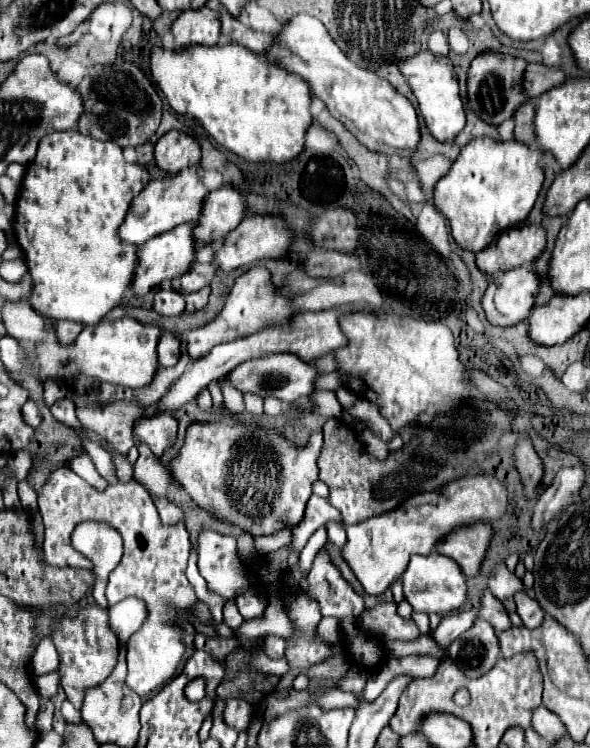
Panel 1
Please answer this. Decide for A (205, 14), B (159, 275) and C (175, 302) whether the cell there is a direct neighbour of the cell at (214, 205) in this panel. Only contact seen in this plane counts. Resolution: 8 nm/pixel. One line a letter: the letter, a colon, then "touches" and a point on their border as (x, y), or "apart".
A: apart
B: touches (193, 234)
C: apart

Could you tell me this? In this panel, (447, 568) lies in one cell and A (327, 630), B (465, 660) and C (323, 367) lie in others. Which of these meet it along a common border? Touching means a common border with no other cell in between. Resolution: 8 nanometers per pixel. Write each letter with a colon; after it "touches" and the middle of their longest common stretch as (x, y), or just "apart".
A: apart
B: apart
C: apart

